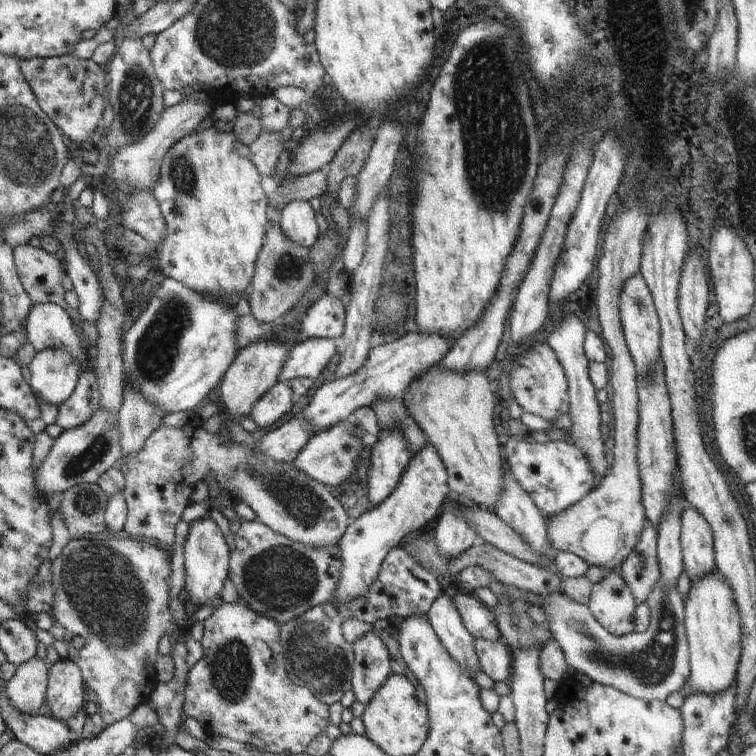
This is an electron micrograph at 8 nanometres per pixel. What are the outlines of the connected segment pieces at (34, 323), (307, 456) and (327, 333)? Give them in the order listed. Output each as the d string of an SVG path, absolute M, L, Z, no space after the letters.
M54 303L33 305L25 320L25 331L27 342L33 344L36 351L54 348L67 350L79 362L79 365L84 364L88 359L86 349L76 336L72 319L61 306Z
M353 419L337 422L334 426L314 434L292 464L301 470L301 473L328 488L338 488L353 477L357 459L363 448L362 437L365 434L364 428L359 423L353 423Z
M326 294L319 298L302 317L300 330L306 339L333 338L343 336L345 312L340 299Z

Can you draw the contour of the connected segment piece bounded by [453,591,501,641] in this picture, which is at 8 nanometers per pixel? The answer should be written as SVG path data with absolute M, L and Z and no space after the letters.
M459 591L458 596L453 598L453 603L460 613L467 631L475 639L501 640L494 612L484 605L475 594Z

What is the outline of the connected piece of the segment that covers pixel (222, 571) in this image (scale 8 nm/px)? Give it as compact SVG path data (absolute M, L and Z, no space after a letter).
M208 515L190 523L184 543L185 588L184 600L206 604L221 594L224 581L229 576L230 548L222 536L220 527Z

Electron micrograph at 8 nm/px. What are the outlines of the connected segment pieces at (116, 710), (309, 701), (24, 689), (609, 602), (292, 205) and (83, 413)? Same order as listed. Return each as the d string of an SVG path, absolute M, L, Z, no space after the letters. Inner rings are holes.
M101 535L101 536L86 536L80 539L70 539L68 544L64 546L62 553L58 558L52 561L52 584L55 590L53 607L50 615L53 619L58 620L66 630L68 636L68 658L74 662L80 669L83 676L83 682L86 686L89 696L93 697L98 706L97 713L102 717L106 725L114 724L116 721L129 717L131 712L140 704L149 702L150 695L154 688L159 683L155 664L158 658L158 642L162 636L169 636L170 641L174 644L178 642L178 636L183 633L183 629L177 625L171 608L169 607L170 597L169 590L171 589L171 554L169 549L164 546L158 546L149 540L138 540L136 538L121 539L119 536ZM73 636L80 636L84 638L84 647L82 649L75 649L72 646L70 639Z
M240 600L234 603L222 603L222 605L204 621L204 635L201 645L203 648L203 657L189 668L185 686L185 701L181 711L185 718L190 717L194 718L194 720L198 720L208 736L224 736L224 738L239 740L240 742L244 742L244 744L250 744L250 746L258 748L260 752L266 754L285 753L294 755L305 752L314 738L319 734L326 733L327 726L330 722L330 714L328 713L329 706L323 698L313 693L310 689L295 685L290 680L289 672L286 670L285 652L280 642L280 627L275 620L258 614Z
M38 656L18 665L16 672L4 686L9 703L21 710L21 714L43 714L48 675L49 668Z
M611 569L603 579L591 586L586 605L610 634L621 637L636 632L633 618L637 604L619 570Z
M306 200L290 201L280 212L279 227L284 236L303 247L313 247L320 230L316 223L315 210Z
M83 370L70 398L58 406L55 423L66 430L82 426L100 407L100 397L95 371Z

